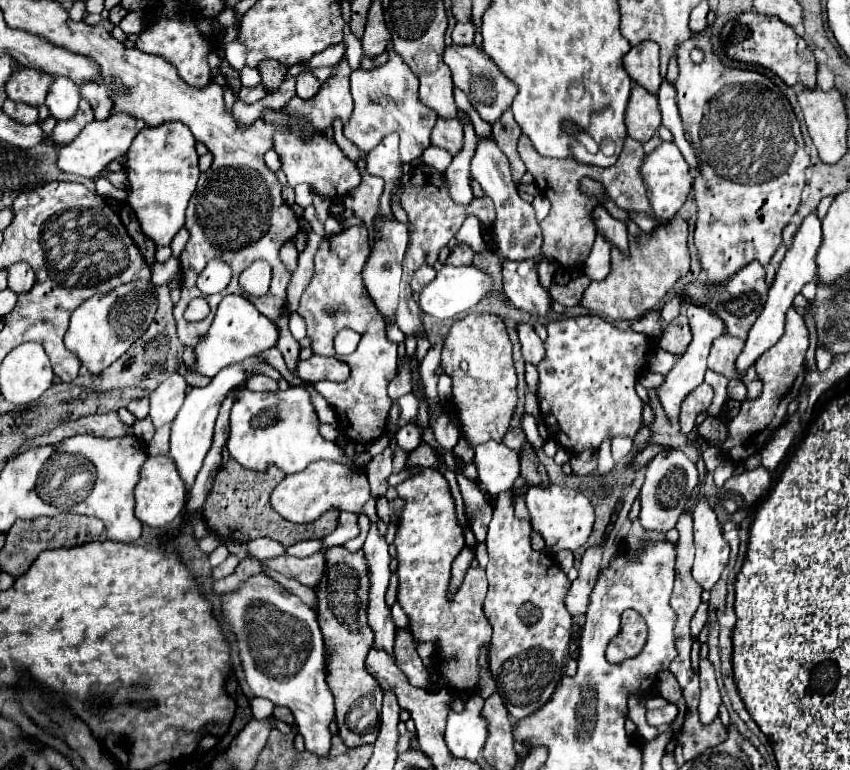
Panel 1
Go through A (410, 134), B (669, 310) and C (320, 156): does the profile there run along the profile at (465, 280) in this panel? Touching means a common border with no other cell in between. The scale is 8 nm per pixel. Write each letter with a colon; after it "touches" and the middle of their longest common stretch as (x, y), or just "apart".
A: apart
B: apart
C: apart

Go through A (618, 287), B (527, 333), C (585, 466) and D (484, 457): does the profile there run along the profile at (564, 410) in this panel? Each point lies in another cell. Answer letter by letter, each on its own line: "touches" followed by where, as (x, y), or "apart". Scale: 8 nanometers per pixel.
A: touches (601, 315)
B: touches (544, 352)
C: touches (585, 450)
D: apart

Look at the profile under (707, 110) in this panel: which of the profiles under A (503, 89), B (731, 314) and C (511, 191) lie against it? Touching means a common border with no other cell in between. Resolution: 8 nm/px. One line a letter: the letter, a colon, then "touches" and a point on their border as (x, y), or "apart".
A: apart
B: touches (734, 273)
C: apart

